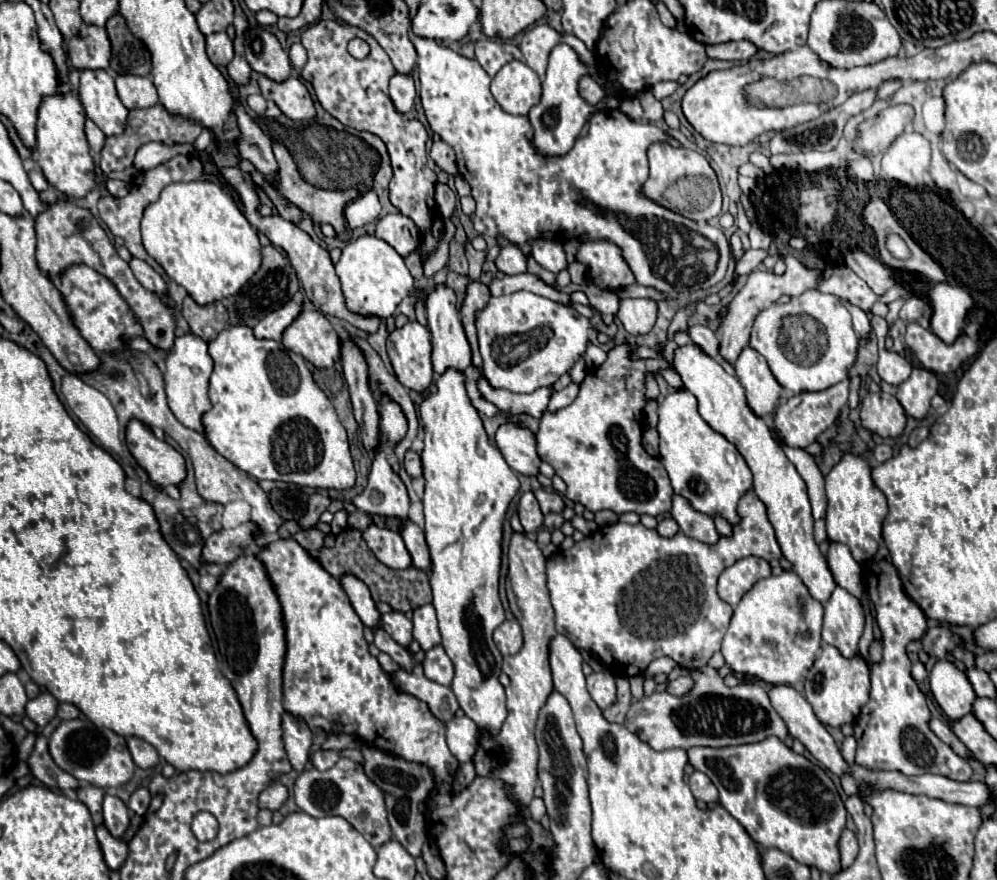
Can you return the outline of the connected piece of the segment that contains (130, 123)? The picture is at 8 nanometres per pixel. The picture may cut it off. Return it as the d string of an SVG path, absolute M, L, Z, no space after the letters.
M155 104L151 108L143 108L143 110L129 110L129 118L127 118L127 126L125 132L121 136L109 136L103 144L101 150L101 170L107 176L113 170L123 170L129 168L133 164L133 156L139 150L139 146L147 144L147 142L165 142L165 144L193 144L195 138L201 134L199 124L183 118L183 116L175 116L171 112L167 112L161 104Z

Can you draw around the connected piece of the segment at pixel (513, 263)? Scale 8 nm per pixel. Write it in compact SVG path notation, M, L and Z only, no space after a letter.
M505 244L495 260L497 268L505 274L521 274L527 272L527 256L517 244Z

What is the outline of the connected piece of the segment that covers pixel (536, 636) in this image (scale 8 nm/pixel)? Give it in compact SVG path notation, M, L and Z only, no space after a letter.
M513 532L507 556L509 556L509 572L505 580L507 600L511 612L515 614L519 626L523 628L525 644L517 654L503 658L503 672L511 678L511 684L505 688L509 716L499 736L491 738L489 734L481 734L481 742L473 756L473 762L479 776L491 776L503 780L509 788L513 788L509 790L511 796L519 804L529 806L537 782L537 760L539 760L537 744L535 744L535 722L541 706L545 704L547 696L553 690L551 668L549 668L549 644L551 638L557 634L557 630L555 630L555 614L547 590L545 556L541 554L537 542L529 540L521 532Z

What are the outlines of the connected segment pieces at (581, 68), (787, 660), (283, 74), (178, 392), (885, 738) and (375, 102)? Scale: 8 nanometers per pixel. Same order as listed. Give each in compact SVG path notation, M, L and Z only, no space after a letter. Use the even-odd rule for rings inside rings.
M557 44L549 56L549 66L547 66L547 76L543 82L543 96L537 106L533 106L527 114L533 126L533 140L531 144L535 146L535 152L541 156L563 156L571 150L575 144L583 124L591 118L593 112L597 112L595 106L587 104L577 90L577 84L583 76L595 74L595 66L585 66L577 52L569 48L567 44Z
M793 570L773 574L759 580L741 598L721 642L721 652L735 674L753 676L767 684L793 686L815 660L821 646L821 624L823 604L811 598L803 580Z
M259 24L249 26L243 32L243 46L245 46L245 58L255 72L265 74L277 82L289 78L291 74L289 56L285 54L279 40L271 32L261 28Z
M187 334L183 338L175 340L175 346L171 354L167 356L167 372L165 372L165 392L169 400L169 408L177 416L177 420L195 430L203 432L203 414L211 408L211 402L207 402L207 386L209 376L213 370L211 356L207 354L207 344L201 338L195 338L195 334Z
M871 558L863 564L863 570L865 590L875 606L877 624L883 638L883 660L879 664L871 664L871 698L855 720L855 762L869 770L897 770L905 776L921 776L931 772L959 782L971 780L973 772L969 762L959 758L931 732L931 712L927 708L925 694L911 676L911 660L905 648L911 640L919 640L927 630L923 610L919 610L919 606L907 598L899 572L891 562Z
M319 20L305 28L301 34L301 44L309 54L305 68L301 70L303 80L311 82L319 104L341 124L358 131L367 131L379 136L389 152L393 178L389 182L389 200L405 216L409 216L421 232L421 260L431 256L443 236L441 212L433 200L437 174L427 166L427 132L419 120L407 120L399 114L389 98L389 78L395 68L387 52L367 34L349 24L339 24L335 20ZM351 38L363 38L371 46L371 54L365 60L357 60L347 52L347 42Z

